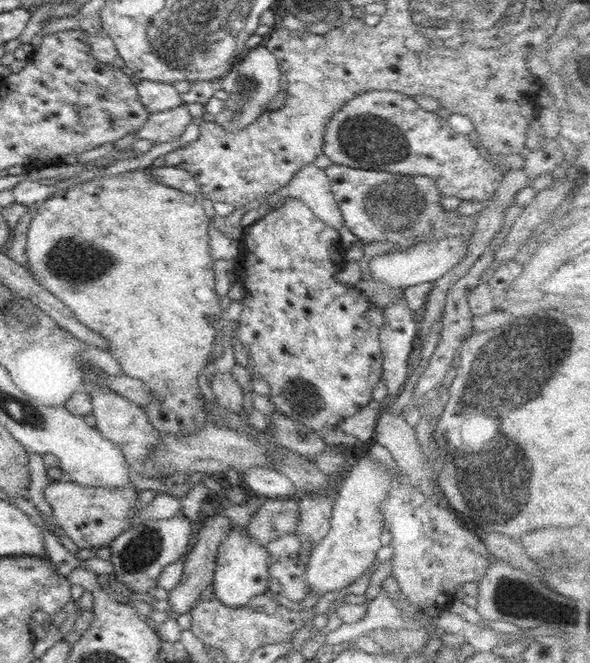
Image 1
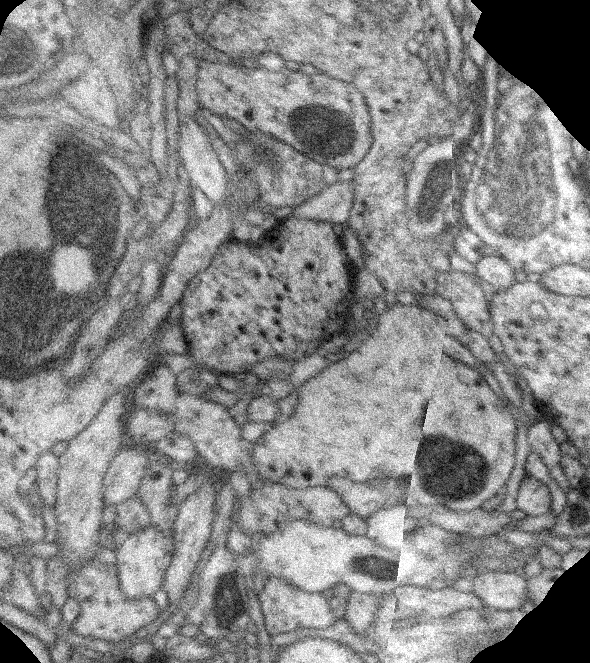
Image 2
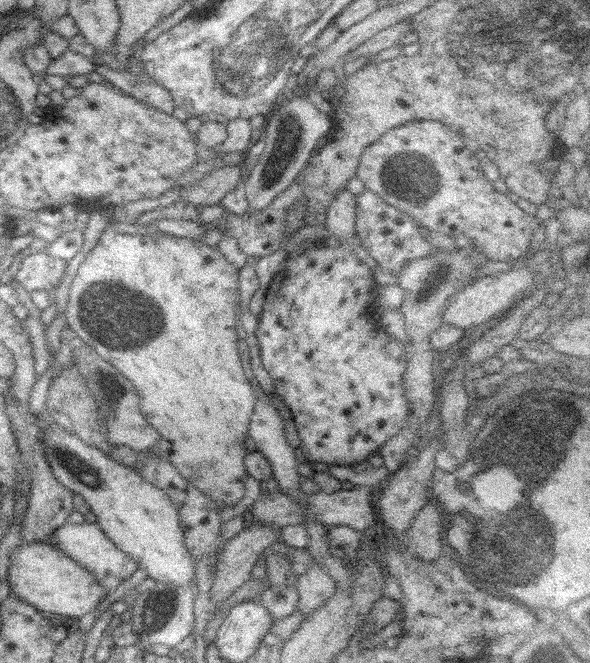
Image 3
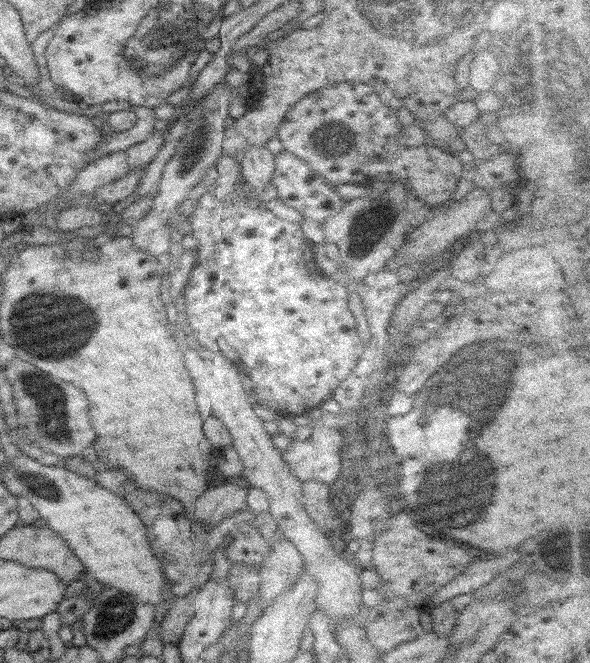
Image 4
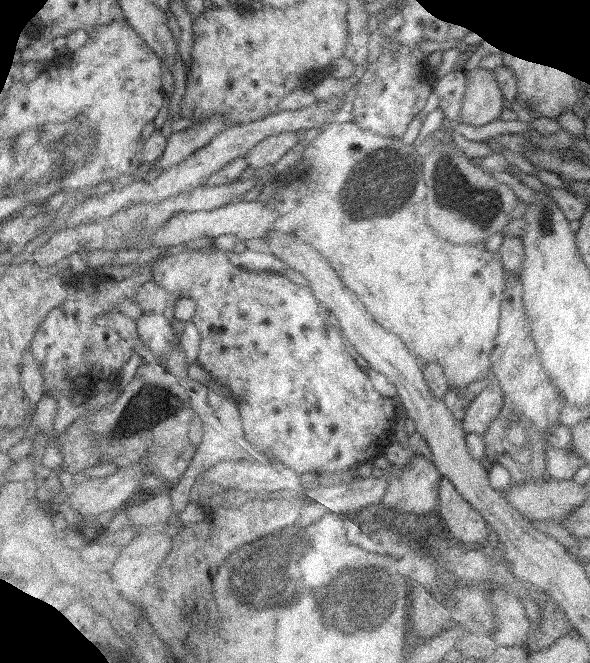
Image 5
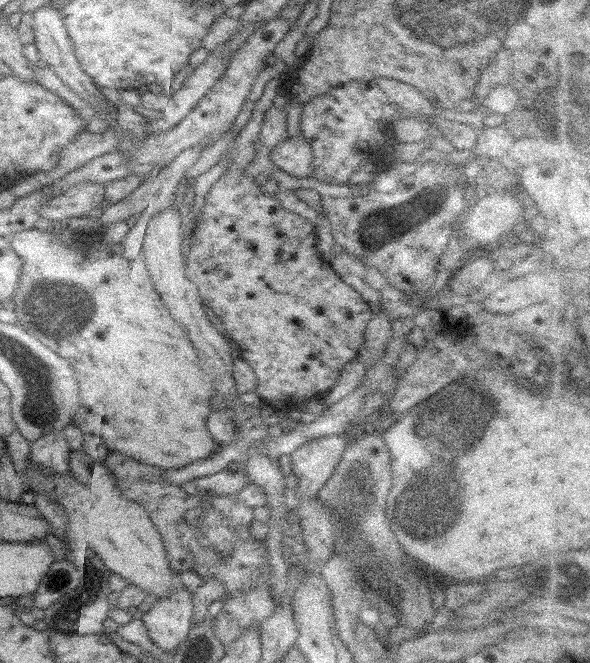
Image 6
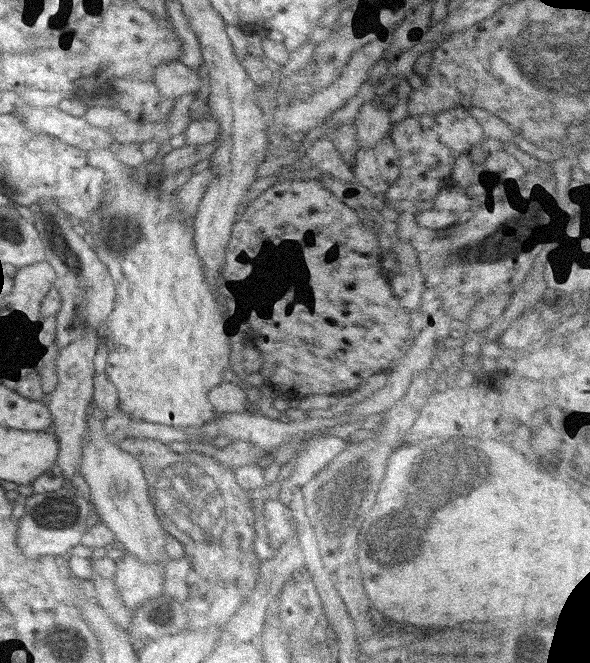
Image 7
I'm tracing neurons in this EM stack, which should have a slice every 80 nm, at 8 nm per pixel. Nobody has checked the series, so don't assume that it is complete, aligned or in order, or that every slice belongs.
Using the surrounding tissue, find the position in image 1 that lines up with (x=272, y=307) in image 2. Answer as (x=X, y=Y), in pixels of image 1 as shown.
(x=299, y=314)

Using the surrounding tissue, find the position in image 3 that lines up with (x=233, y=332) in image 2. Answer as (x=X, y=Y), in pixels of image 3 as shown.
(x=329, y=426)

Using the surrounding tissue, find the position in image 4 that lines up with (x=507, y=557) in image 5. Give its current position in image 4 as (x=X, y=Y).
(x=348, y=569)

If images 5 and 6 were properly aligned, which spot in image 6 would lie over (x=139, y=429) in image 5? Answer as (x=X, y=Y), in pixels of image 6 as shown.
(x=405, y=229)

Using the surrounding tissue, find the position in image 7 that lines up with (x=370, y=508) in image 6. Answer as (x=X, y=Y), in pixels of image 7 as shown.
(x=346, y=522)

